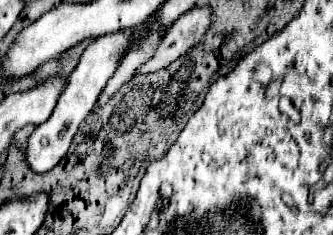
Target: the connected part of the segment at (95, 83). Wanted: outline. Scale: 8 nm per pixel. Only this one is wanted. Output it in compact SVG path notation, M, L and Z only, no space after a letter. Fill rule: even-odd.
M128 31L114 33L114 35L108 35L108 37L98 37L82 53L76 69L68 77L68 85L66 85L64 93L60 95L56 109L52 111L52 117L48 121L44 121L42 125L36 125L34 133L28 139L24 159L26 159L28 167L32 167L36 173L50 171L68 153L68 147L70 147L80 123L94 109L102 89L106 87L108 79L112 77L112 73L116 71L116 67L120 63L120 55L124 51L124 41L128 41Z

